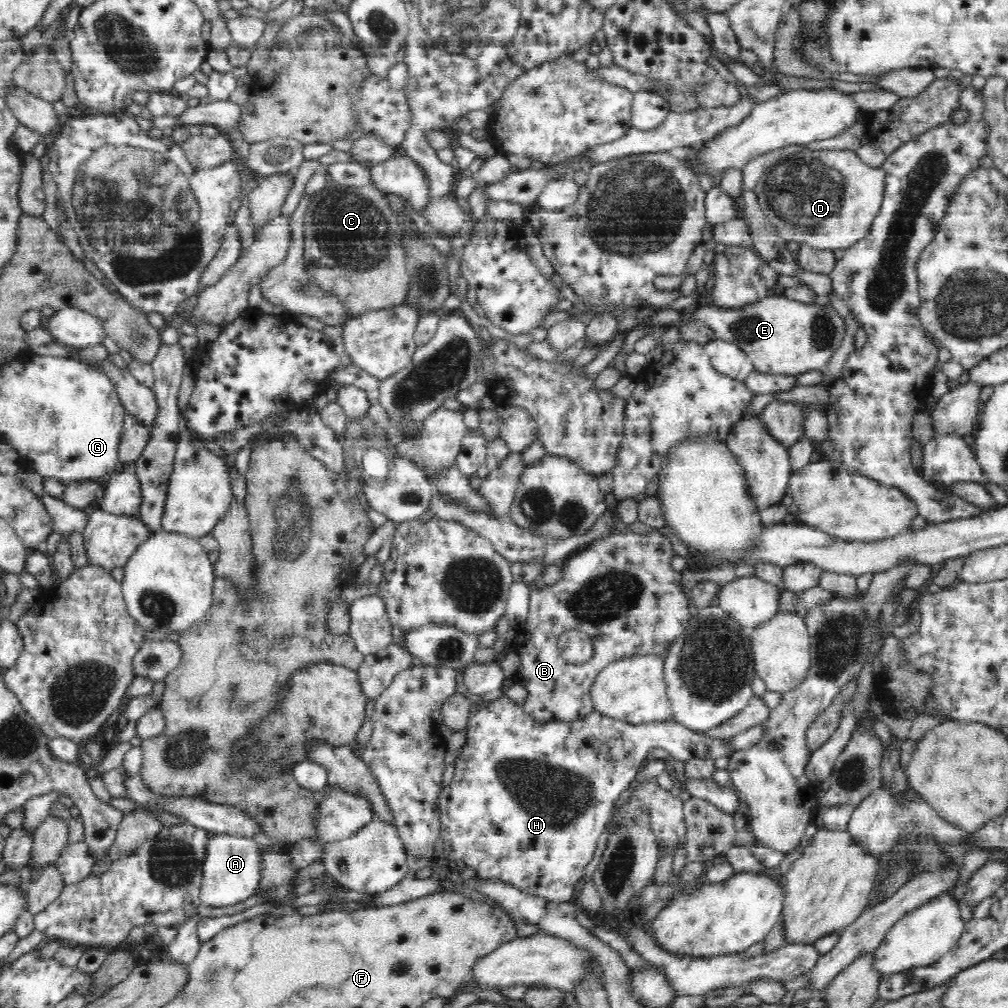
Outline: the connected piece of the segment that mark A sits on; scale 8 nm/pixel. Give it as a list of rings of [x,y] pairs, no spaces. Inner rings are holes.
[[[212,833],[206,844],[202,862],[202,905],[222,907],[235,905],[252,897],[260,881],[260,840],[256,837],[240,837],[227,833]]]

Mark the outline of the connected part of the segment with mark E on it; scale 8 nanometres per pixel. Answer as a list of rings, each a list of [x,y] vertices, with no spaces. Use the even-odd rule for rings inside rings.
[[[770,297],[742,310],[700,306],[692,317],[705,322],[719,340],[738,346],[763,376],[797,379],[808,372],[822,373],[844,344],[844,321],[831,306],[802,305],[786,298]]]

